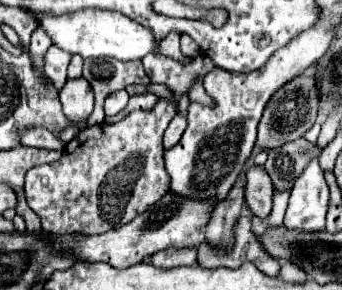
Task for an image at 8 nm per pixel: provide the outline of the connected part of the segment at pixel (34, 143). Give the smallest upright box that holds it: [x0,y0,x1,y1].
[22,130,66,150]

